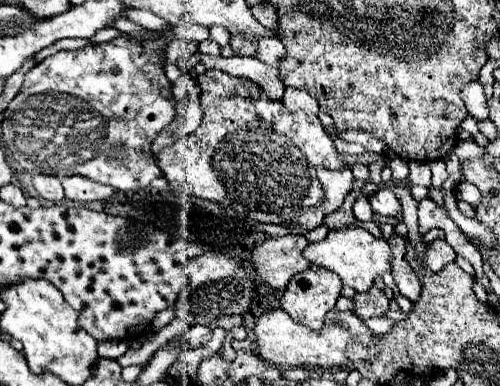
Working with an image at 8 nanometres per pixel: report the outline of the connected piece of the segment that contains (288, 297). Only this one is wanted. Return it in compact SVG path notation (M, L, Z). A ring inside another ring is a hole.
M311 266L299 274L295 274L293 282L287 284L283 296L281 296L281 308L299 324L311 328L313 332L319 332L325 324L325 314L335 308L337 298L341 296L341 278L331 272L317 266Z

